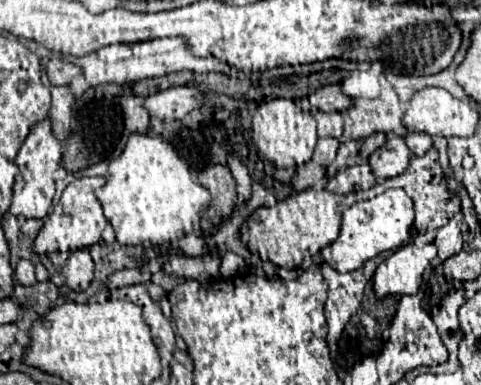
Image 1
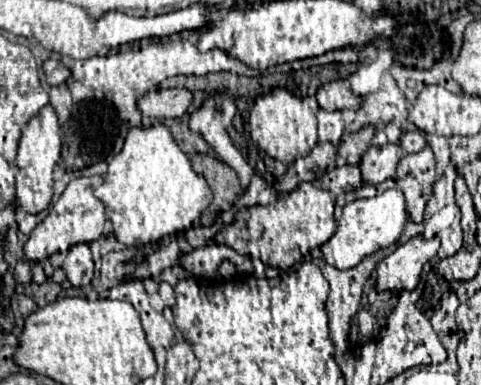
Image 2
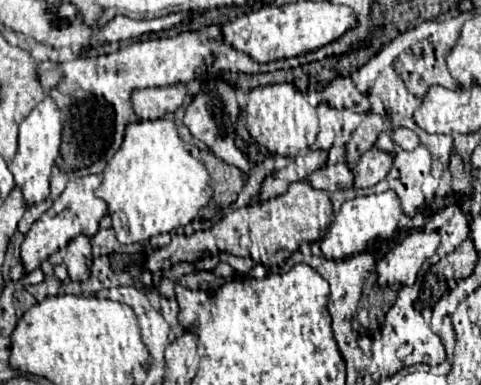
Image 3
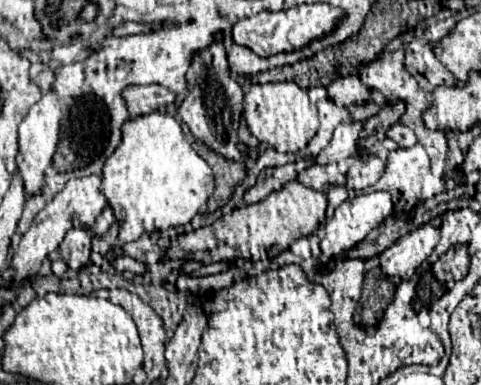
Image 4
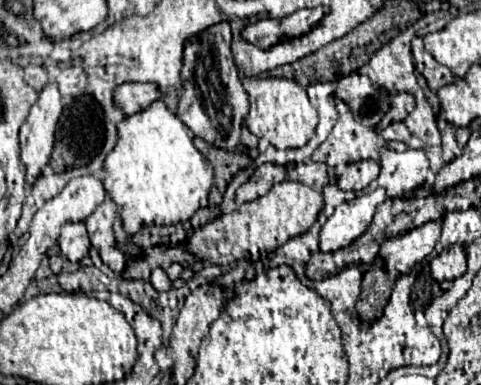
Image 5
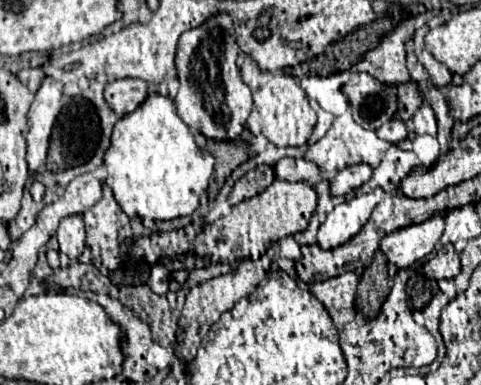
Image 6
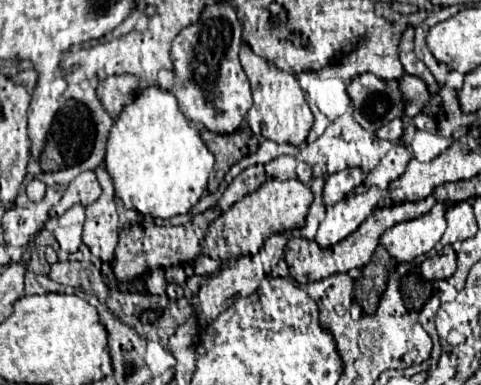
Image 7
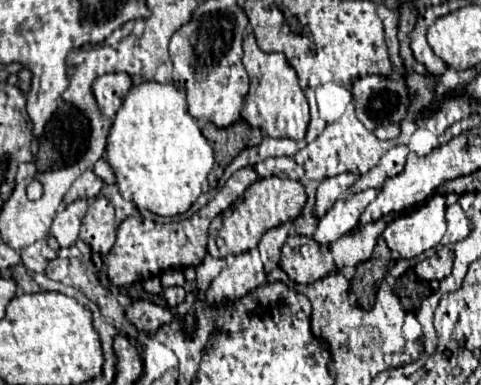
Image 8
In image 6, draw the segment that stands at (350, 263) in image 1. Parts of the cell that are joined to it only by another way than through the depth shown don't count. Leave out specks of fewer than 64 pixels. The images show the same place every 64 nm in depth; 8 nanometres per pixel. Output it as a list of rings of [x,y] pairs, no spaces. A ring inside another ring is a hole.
[[[374,188],[368,194],[354,196],[334,206],[334,210],[328,214],[326,222],[318,230],[318,246],[322,250],[332,250],[340,244],[346,244],[352,236],[360,232],[360,228],[364,228],[364,224],[370,220],[374,206],[382,200],[382,196],[384,190]]]

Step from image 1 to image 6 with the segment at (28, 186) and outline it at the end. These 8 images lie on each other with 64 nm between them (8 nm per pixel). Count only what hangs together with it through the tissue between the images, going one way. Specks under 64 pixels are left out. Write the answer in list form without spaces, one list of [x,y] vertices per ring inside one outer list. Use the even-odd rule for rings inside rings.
[[[46,78],[40,90],[36,92],[36,100],[30,106],[28,128],[24,132],[28,146],[26,162],[30,174],[36,174],[36,168],[40,168],[46,162],[52,126],[60,114],[60,108],[62,108],[62,84]]]

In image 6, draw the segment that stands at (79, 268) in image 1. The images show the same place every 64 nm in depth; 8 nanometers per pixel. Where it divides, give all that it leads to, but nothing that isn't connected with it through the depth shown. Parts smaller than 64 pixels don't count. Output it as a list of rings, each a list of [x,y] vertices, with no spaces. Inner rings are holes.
[[[82,216],[64,218],[60,222],[56,238],[60,242],[60,252],[64,252],[70,260],[76,260],[86,248],[86,232]]]

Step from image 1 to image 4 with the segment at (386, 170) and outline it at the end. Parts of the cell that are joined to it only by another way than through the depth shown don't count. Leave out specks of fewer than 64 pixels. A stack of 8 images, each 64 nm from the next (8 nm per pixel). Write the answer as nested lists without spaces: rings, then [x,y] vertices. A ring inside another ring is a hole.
[[[364,154],[362,158],[354,160],[350,170],[346,172],[346,188],[354,188],[354,190],[370,188],[384,174],[384,164],[386,160],[382,160],[376,154]]]

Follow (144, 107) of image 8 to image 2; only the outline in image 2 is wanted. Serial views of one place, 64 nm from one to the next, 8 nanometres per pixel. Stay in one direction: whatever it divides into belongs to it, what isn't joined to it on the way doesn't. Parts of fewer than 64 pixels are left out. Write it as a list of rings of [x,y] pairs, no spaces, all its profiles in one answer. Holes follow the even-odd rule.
[[[164,124],[150,128],[132,128],[128,132],[122,152],[108,164],[104,184],[94,190],[94,196],[102,200],[106,216],[114,224],[116,240],[126,246],[142,246],[190,230],[194,222],[200,222],[200,214],[212,202],[212,192],[206,180],[192,170],[188,156],[180,150],[180,146],[174,142],[170,130]]]

